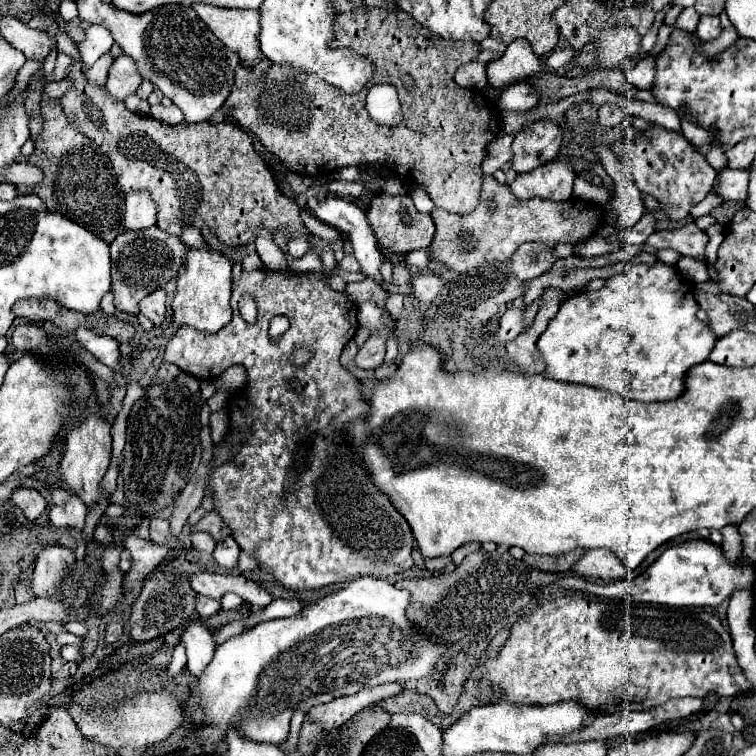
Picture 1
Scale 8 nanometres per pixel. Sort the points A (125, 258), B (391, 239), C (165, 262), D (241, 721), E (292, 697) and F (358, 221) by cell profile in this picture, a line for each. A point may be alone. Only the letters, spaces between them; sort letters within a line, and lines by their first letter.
A C
B
D E
F

